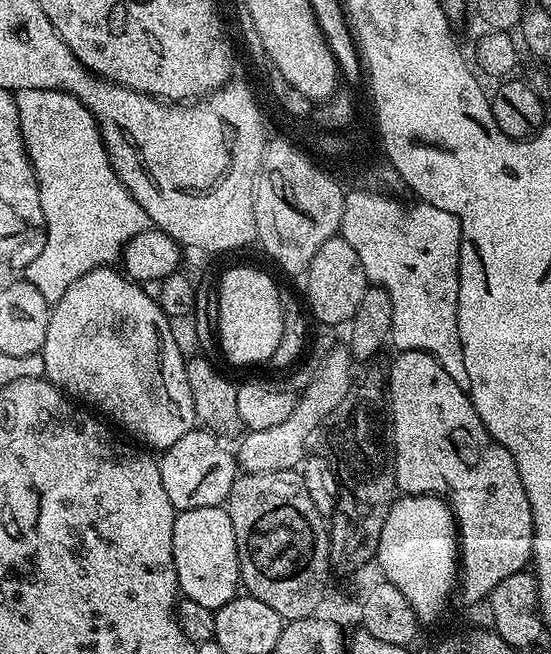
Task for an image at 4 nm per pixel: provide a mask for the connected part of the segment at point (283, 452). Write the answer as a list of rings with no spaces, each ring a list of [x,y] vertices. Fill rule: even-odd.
[[[334,347],[326,360],[319,368],[311,373],[311,380],[303,391],[299,393],[294,414],[285,418],[279,426],[270,426],[266,430],[245,431],[240,445],[234,448],[234,455],[241,473],[253,472],[254,474],[270,474],[271,472],[293,471],[303,461],[306,455],[304,447],[308,439],[316,432],[316,427],[321,427],[322,418],[332,415],[332,411],[346,398],[346,394],[353,386],[352,364],[354,357],[347,347]]]

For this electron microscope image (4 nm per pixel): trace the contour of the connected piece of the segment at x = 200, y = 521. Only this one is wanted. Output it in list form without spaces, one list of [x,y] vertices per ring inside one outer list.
[[[202,506],[185,512],[177,511],[174,522],[174,570],[178,574],[178,586],[183,599],[198,602],[198,606],[210,609],[226,606],[226,602],[233,600],[241,591],[240,563],[238,562],[238,548],[234,538],[234,526],[230,522],[227,507]]]

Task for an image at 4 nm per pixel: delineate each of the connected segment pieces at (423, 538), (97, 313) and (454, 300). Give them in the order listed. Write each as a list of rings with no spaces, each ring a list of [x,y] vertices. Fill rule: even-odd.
[[[404,494],[393,500],[390,514],[382,522],[374,560],[384,571],[383,579],[406,594],[417,621],[434,623],[458,588],[458,533],[451,507],[438,496]]]
[[[112,266],[91,268],[69,286],[60,300],[55,301],[48,313],[46,342],[42,349],[44,376],[69,397],[85,400],[80,402],[108,412],[107,419],[113,425],[121,424],[142,443],[163,450],[174,446],[182,434],[193,431],[198,424],[194,398],[190,394],[186,356],[171,333],[171,322],[160,309],[157,297],[143,292],[137,281],[114,269]]]
[[[359,190],[360,192],[345,191],[344,209],[342,210],[342,222],[340,223],[339,235],[344,237],[346,242],[354,249],[354,254],[362,258],[362,270],[366,270],[369,285],[376,285],[384,288],[386,294],[390,296],[390,303],[393,307],[393,322],[390,335],[391,347],[396,347],[397,353],[401,352],[429,352],[436,361],[458,382],[458,386],[467,389],[468,379],[466,378],[466,358],[462,358],[462,342],[458,338],[458,282],[460,281],[460,219],[446,210],[442,210],[438,204],[425,204],[415,202],[416,204],[403,204],[403,199],[385,196],[378,192],[369,192]]]

